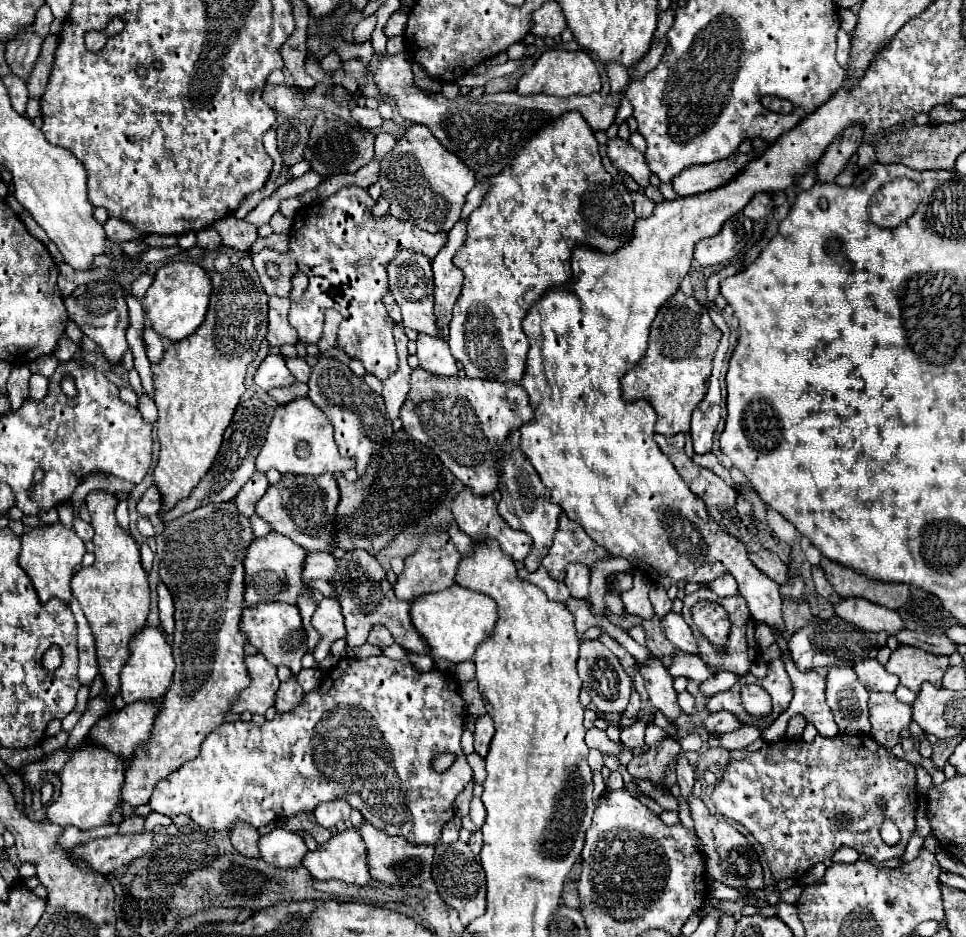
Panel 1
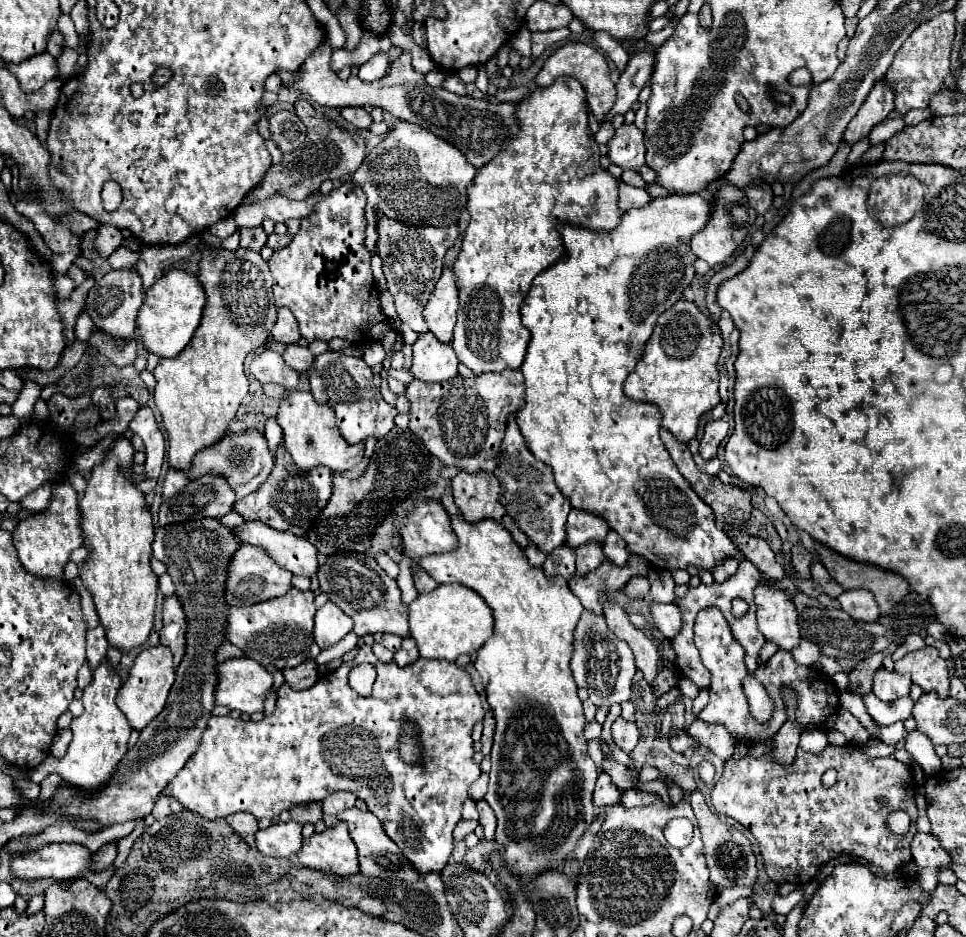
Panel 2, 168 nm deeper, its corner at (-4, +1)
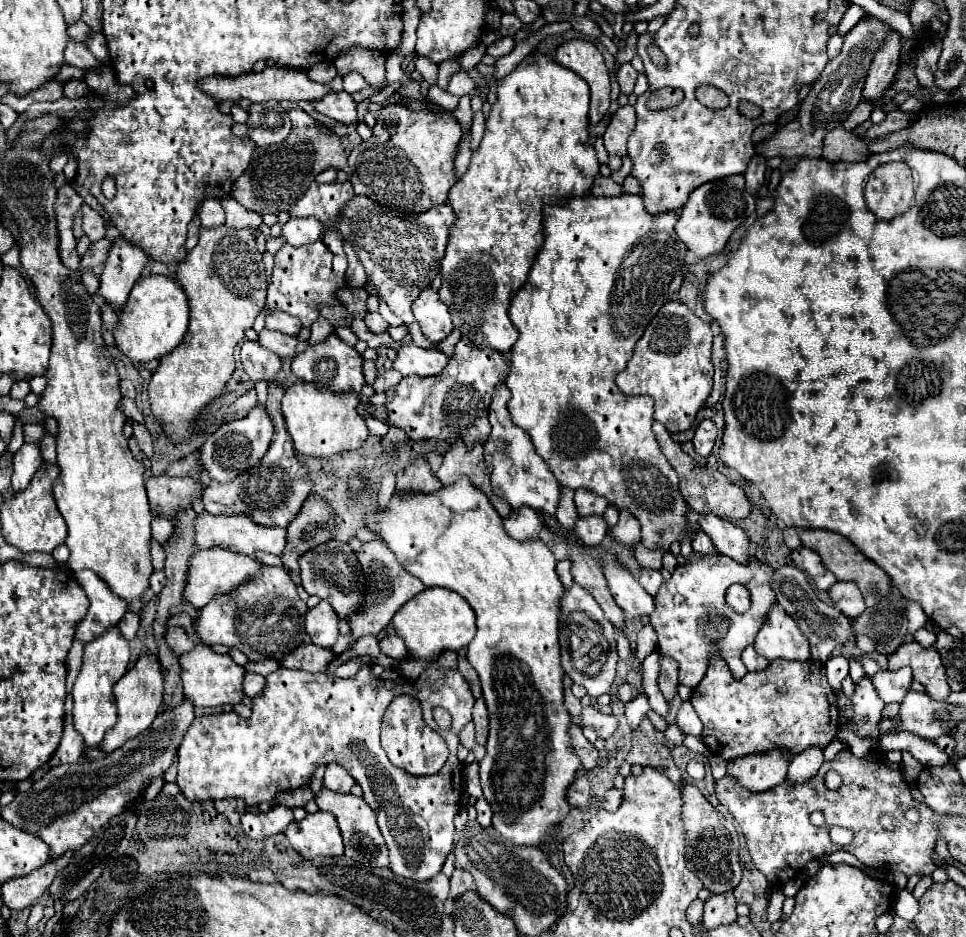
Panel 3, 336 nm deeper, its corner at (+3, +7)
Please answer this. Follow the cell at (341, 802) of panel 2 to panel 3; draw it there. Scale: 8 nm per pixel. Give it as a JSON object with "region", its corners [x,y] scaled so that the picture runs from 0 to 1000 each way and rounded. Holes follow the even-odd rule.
{"region":[[[342,814],[337,816],[335,840],[342,844],[350,844],[350,846],[362,846],[362,842],[366,840],[366,831],[362,829],[358,821],[350,819],[350,814]]]}

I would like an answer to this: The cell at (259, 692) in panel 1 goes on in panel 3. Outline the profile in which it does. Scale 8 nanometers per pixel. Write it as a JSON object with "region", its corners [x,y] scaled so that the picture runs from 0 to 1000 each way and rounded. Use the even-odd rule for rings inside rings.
{"region":[[[203,688],[197,697],[186,699],[188,712],[188,729],[190,744],[197,746],[205,755],[228,755],[228,752],[246,752],[255,744],[251,737],[251,727],[255,723],[255,714],[244,710],[238,699],[222,697],[215,688]]]}

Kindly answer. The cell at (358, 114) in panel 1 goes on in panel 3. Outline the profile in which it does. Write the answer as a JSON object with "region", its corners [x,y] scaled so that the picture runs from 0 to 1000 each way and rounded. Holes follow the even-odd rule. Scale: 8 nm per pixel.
{"region":[[[344,97],[337,104],[325,108],[327,118],[331,118],[337,125],[344,125],[352,131],[369,131],[371,123],[369,123],[369,110],[366,106],[358,99],[358,97]]]}

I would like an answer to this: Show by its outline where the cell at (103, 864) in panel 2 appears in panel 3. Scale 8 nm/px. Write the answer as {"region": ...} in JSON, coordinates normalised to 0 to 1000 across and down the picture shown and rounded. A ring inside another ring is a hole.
{"region":[[[70,906],[66,912],[48,921],[48,925],[41,925],[39,930],[33,930],[31,934],[10,938],[10,942],[4,942],[2,945],[4,966],[10,970],[25,970],[25,968],[33,966],[35,959],[39,959],[50,949],[50,945],[56,940],[56,936],[75,921],[77,912],[79,912],[79,908]]]}

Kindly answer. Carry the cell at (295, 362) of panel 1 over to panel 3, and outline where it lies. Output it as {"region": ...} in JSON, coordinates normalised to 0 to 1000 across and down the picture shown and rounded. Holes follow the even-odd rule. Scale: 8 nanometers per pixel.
{"region":[[[273,351],[269,355],[267,366],[271,370],[284,375],[288,381],[304,381],[306,379],[306,366],[308,366],[308,362],[300,360],[300,358],[294,358],[294,355],[288,355],[288,353]]]}

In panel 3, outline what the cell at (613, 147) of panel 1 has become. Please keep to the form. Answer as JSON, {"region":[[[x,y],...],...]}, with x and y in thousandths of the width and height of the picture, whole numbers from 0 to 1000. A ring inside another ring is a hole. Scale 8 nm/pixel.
{"region":[[[654,112],[642,114],[634,123],[634,127],[627,136],[627,142],[623,144],[629,165],[640,165],[640,168],[648,165],[648,150],[650,150],[652,142],[656,140],[656,133],[658,133],[658,121],[656,121]]]}

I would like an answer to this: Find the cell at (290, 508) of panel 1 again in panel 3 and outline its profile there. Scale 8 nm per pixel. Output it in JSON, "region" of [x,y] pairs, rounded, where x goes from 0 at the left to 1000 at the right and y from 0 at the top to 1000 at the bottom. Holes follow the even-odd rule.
{"region":[[[288,411],[277,413],[275,441],[280,443],[284,451],[284,466],[282,466],[277,483],[271,488],[267,498],[253,503],[251,507],[246,507],[246,511],[238,515],[217,513],[209,528],[209,537],[215,547],[219,550],[257,550],[263,558],[269,558],[269,560],[298,562],[300,556],[313,543],[317,530],[323,524],[323,511],[319,507],[319,498],[306,488],[304,477],[300,473],[300,464],[296,464],[296,454],[294,454],[292,439],[290,439],[292,422],[294,422],[294,415],[290,415]]]}

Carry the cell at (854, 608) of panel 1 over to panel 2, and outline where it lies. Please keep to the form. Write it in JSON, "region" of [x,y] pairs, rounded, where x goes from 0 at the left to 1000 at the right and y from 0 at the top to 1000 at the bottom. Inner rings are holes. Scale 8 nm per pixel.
{"region":[[[895,629],[873,631],[871,637],[866,637],[866,641],[871,644],[871,650],[875,654],[879,654],[881,658],[885,658],[889,663],[906,665],[910,658],[910,650],[908,650],[908,644],[904,639],[904,633],[900,633]]]}

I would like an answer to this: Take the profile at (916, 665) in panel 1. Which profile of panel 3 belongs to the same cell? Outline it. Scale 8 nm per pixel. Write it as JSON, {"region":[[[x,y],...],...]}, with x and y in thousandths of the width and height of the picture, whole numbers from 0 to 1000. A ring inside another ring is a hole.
{"region":[[[950,684],[932,688],[930,695],[919,703],[919,714],[928,716],[936,710],[944,714],[946,727],[952,727],[965,746],[977,748],[981,744],[983,733],[979,729],[977,710],[967,691],[954,691]]]}

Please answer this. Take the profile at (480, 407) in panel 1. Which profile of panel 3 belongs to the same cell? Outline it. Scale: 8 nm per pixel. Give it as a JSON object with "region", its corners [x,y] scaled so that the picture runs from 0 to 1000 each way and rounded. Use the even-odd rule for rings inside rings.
{"region":[[[476,362],[474,379],[468,379],[462,394],[451,402],[422,400],[414,411],[400,419],[402,447],[410,456],[416,456],[427,471],[449,471],[470,475],[478,471],[484,479],[493,473],[501,475],[507,464],[505,434],[509,417],[524,409],[528,400],[528,383],[511,372],[493,372]]]}

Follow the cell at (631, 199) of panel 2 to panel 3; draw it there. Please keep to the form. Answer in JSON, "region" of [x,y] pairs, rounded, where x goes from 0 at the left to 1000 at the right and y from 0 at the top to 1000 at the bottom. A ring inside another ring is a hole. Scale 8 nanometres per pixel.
{"region":[[[619,187],[619,191],[615,193],[615,200],[613,200],[613,208],[617,208],[617,210],[640,210],[644,206],[646,206],[644,197],[636,195],[631,189],[625,189],[625,187]]]}

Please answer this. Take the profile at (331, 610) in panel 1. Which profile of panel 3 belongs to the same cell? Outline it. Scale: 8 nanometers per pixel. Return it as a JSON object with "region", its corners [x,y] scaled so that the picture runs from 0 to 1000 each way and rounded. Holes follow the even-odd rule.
{"region":[[[331,641],[317,654],[317,676],[323,680],[323,686],[331,691],[344,691],[350,682],[350,663],[352,661],[342,644]]]}

